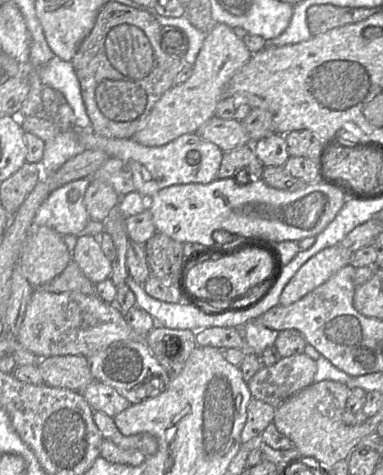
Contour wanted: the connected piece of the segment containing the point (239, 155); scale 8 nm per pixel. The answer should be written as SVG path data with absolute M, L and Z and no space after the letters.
M253 143L224 152L221 164L217 173L217 178L232 178L239 175L239 178L261 179L264 166L256 157L253 150Z

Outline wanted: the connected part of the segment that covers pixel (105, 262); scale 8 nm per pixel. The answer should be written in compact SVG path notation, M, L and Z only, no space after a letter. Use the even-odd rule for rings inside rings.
M77 236L71 259L94 284L110 278L112 262L103 253L99 237Z

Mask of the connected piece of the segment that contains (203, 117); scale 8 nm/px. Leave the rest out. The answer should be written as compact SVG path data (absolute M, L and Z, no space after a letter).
M213 23L192 66L192 75L184 83L173 85L162 95L153 106L145 124L132 139L143 146L157 147L184 134L196 133L215 115L217 104L223 98L224 86L251 56L243 39L236 36L231 27Z

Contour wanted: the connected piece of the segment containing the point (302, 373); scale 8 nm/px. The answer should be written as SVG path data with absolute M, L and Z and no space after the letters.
M305 353L281 358L271 366L263 366L248 381L252 398L272 407L279 407L287 399L314 383L316 361Z

